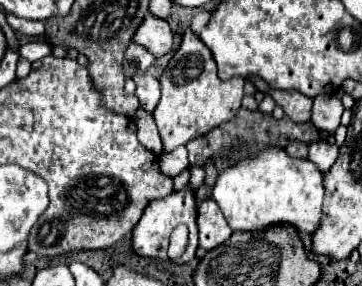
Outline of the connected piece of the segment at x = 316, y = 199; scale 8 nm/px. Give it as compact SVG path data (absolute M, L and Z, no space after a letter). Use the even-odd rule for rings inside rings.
M267 149L267 153L259 153L259 157L251 157L251 161L239 161L227 167L217 177L211 199L219 205L233 231L261 231L267 225L287 223L293 225L297 233L313 233L319 227L323 209L323 173L307 159L293 159L283 149Z

